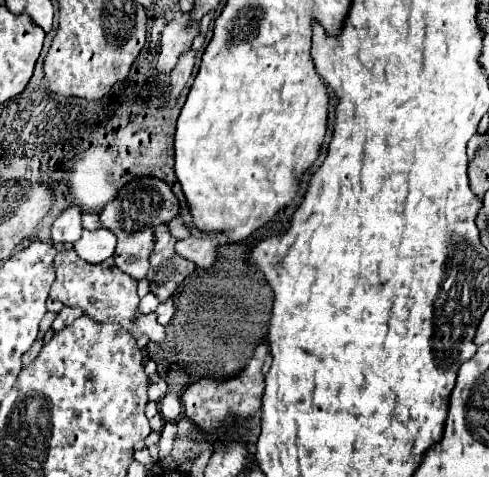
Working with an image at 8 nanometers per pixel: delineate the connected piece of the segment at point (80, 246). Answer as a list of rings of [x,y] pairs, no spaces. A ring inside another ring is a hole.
[[[99,228],[99,230],[85,230],[81,238],[75,242],[75,252],[89,264],[99,264],[113,256],[117,246],[117,238],[111,230]]]

